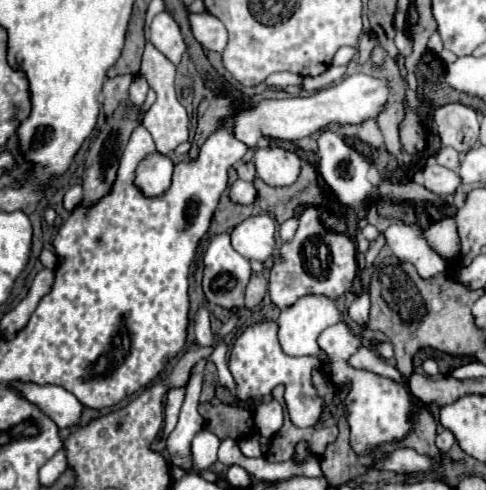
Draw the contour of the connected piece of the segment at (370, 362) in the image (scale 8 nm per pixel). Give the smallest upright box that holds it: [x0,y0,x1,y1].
[349,347,403,383]

